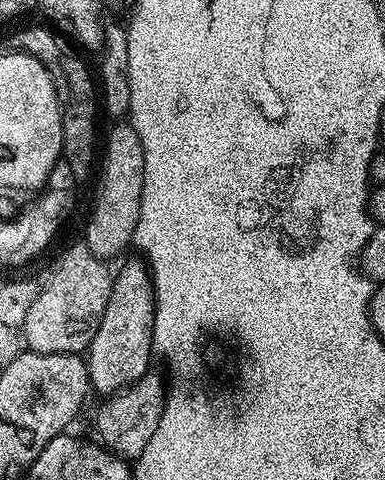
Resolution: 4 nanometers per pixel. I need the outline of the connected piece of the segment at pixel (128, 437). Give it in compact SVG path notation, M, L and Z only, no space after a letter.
M154 373L141 376L136 383L124 387L119 394L110 396L104 402L107 404L95 415L94 438L98 446L124 461L139 459L141 453L145 453L145 445L149 445L149 437L153 437L153 429L157 429L157 421L161 421L164 402L164 380L162 383Z

